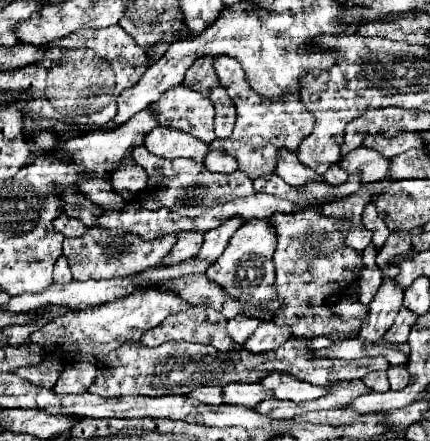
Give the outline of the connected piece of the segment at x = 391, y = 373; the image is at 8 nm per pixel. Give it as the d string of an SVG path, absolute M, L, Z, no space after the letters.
M390 366L390 370L388 370L388 380L390 380L392 390L402 390L402 388L408 386L410 374L408 374L406 366Z

